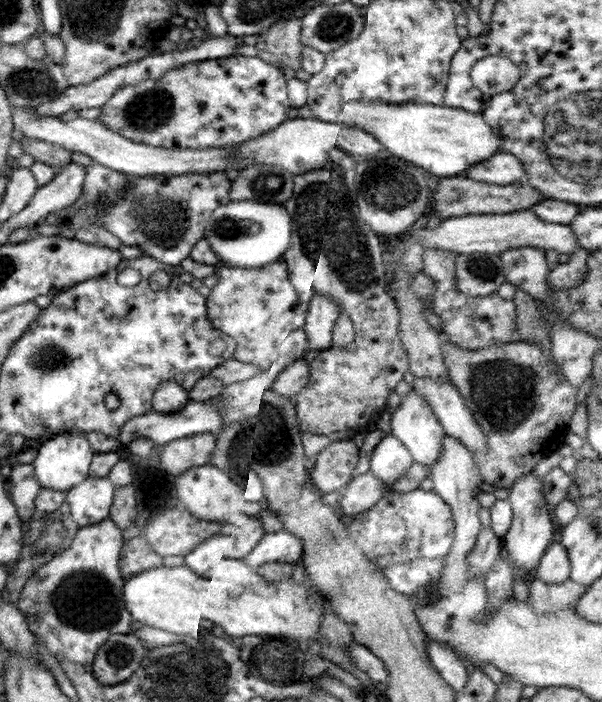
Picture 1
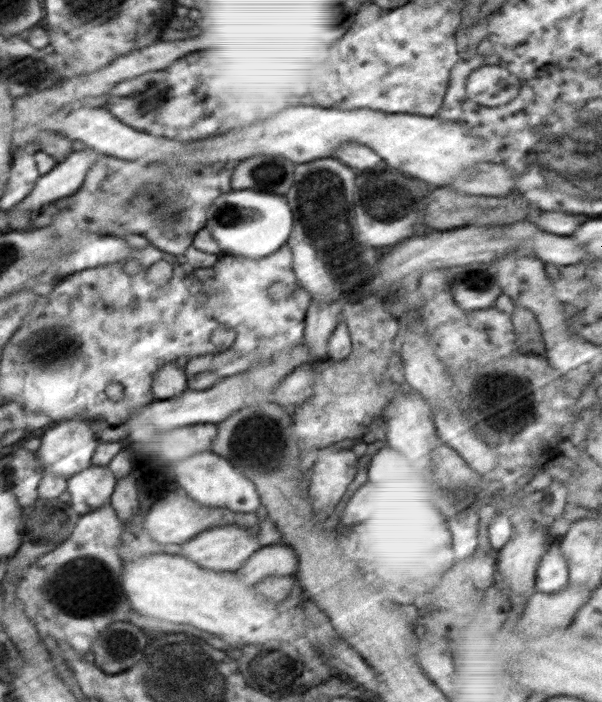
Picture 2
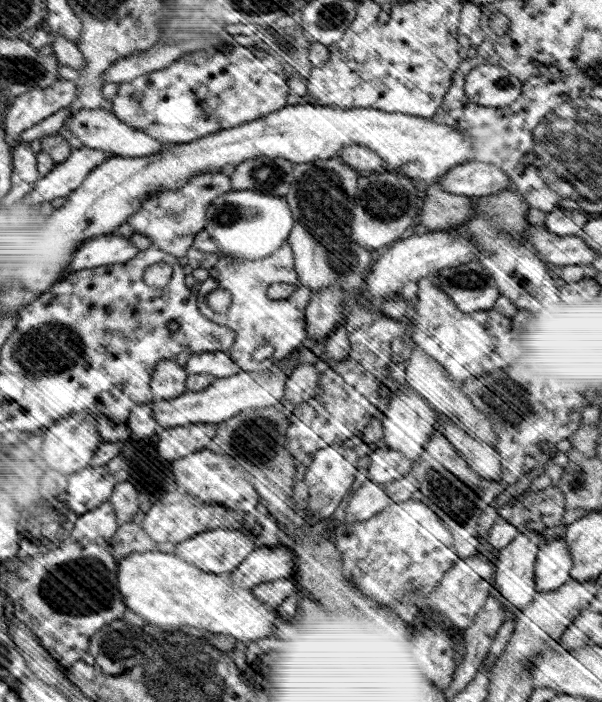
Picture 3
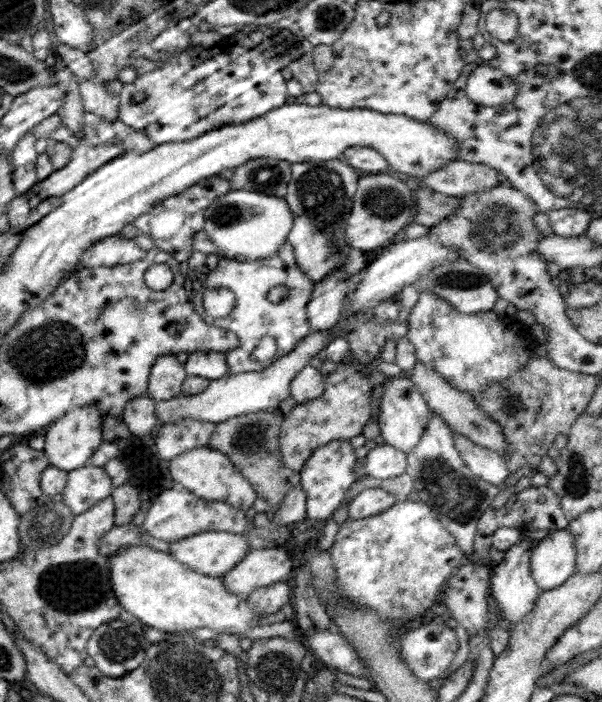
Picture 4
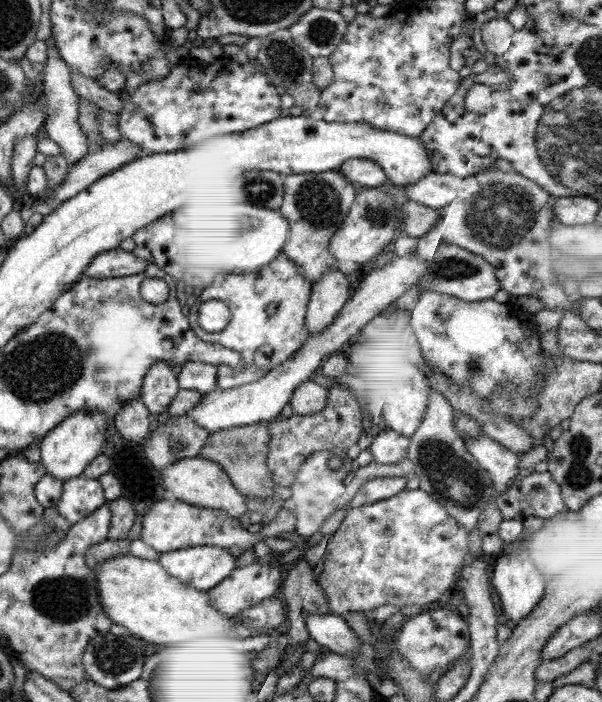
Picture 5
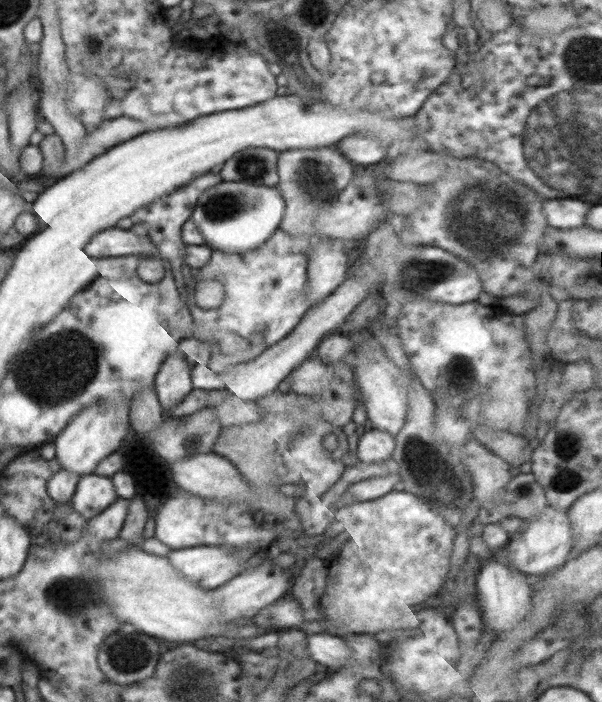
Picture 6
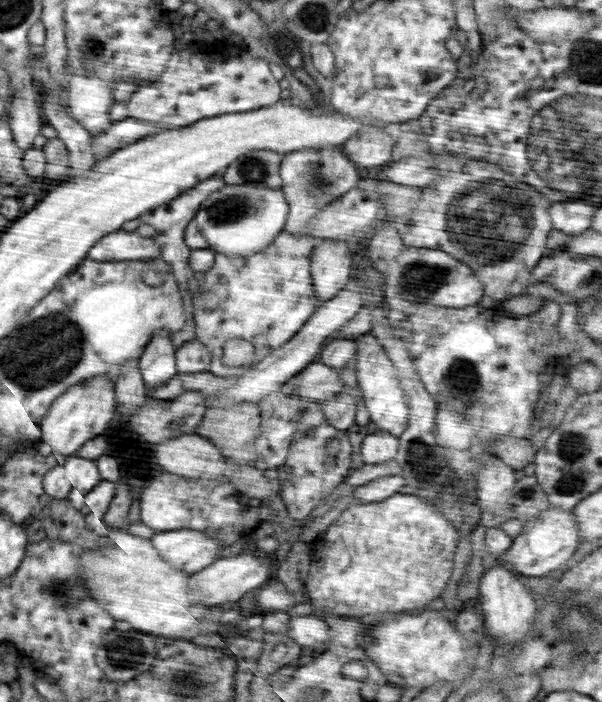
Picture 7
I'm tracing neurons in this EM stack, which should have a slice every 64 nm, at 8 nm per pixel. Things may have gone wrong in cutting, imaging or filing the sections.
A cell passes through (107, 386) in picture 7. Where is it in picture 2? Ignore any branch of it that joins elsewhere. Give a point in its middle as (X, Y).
(66, 449)

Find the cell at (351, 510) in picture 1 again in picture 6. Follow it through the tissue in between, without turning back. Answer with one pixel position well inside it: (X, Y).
(360, 492)

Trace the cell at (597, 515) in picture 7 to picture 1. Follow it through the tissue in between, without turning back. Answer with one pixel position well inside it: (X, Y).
(588, 552)

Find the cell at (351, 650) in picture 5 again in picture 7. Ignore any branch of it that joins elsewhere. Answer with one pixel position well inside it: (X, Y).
(311, 630)

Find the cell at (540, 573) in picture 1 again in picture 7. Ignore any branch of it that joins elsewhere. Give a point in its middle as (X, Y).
(545, 541)

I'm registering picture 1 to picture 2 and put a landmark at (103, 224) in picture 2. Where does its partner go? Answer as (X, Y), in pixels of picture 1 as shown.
(101, 235)

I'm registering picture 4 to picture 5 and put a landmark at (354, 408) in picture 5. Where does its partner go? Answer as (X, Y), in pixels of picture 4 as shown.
(359, 396)

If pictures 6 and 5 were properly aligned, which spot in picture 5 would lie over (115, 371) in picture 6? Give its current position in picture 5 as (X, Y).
(101, 373)

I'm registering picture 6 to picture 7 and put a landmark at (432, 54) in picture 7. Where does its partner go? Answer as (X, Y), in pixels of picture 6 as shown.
(429, 51)

